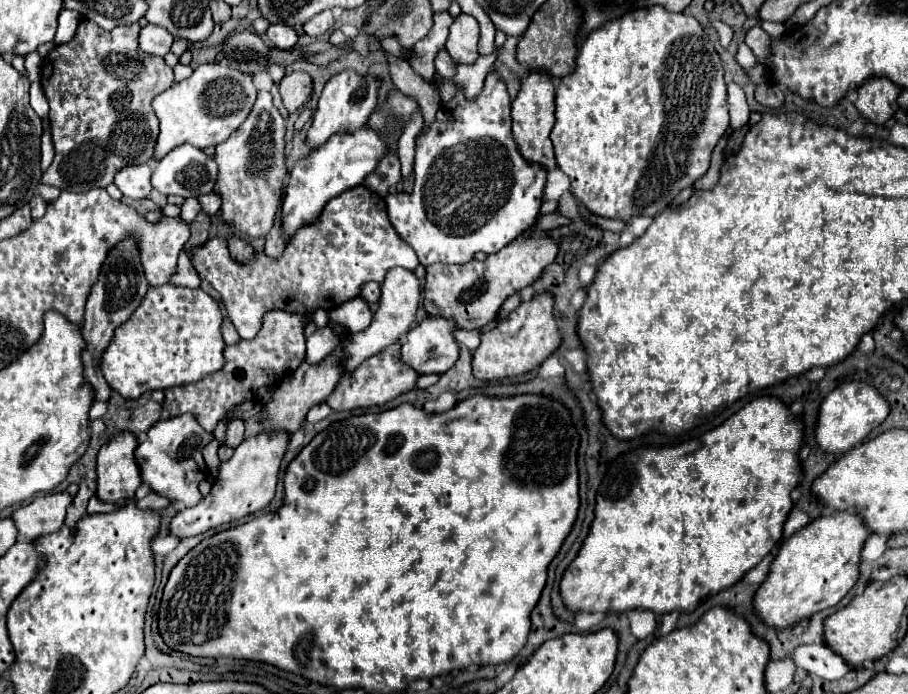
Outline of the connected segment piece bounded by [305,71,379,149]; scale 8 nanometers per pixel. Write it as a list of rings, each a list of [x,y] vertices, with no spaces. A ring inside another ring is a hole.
[[[341,71],[341,73],[333,75],[327,81],[327,85],[325,85],[321,97],[319,97],[317,109],[313,113],[313,123],[311,123],[307,139],[305,139],[309,149],[321,147],[335,133],[353,133],[359,127],[363,127],[365,121],[369,119],[369,115],[377,107],[377,99],[379,99],[377,87],[379,87],[377,79],[357,75],[355,71]]]

